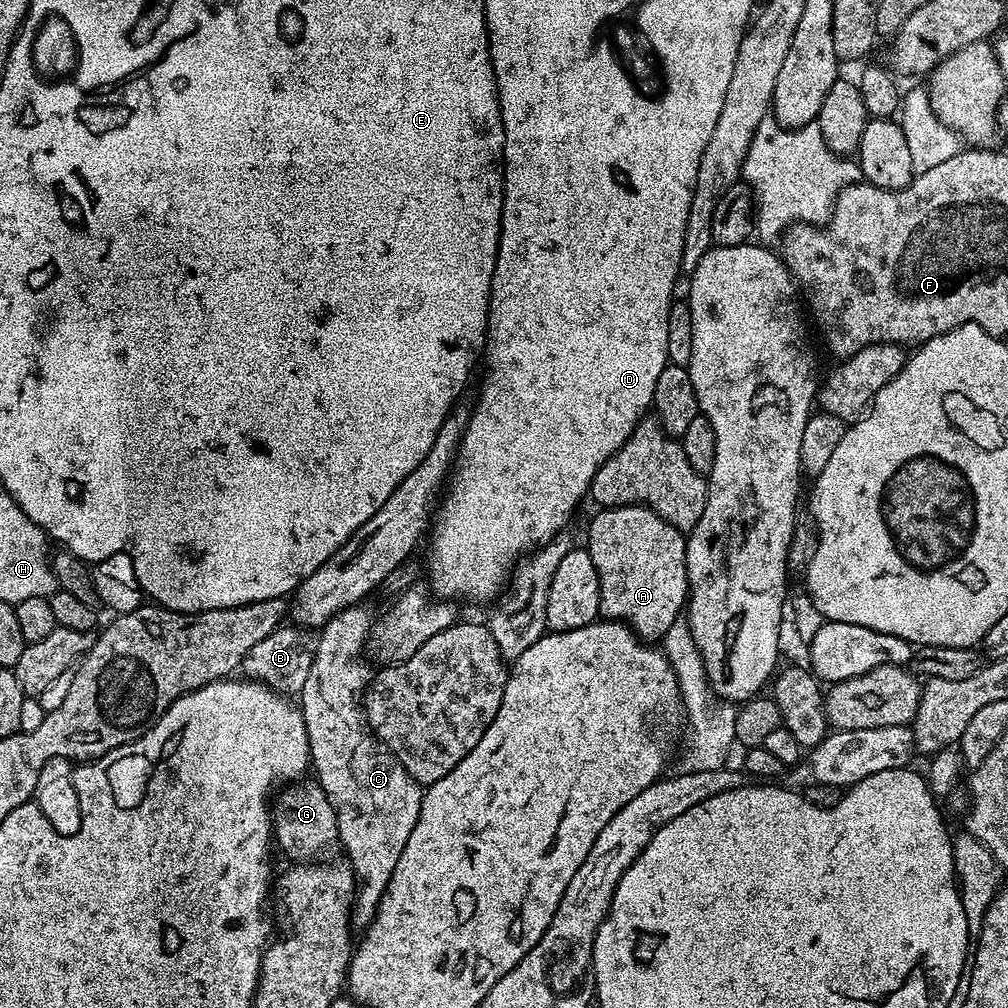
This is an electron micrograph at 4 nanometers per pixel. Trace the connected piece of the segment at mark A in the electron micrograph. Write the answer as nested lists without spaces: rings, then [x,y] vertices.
[[[641,503],[600,508],[597,513],[588,524],[586,547],[598,570],[601,613],[627,624],[645,642],[663,641],[666,630],[681,619],[688,599],[685,533]]]

